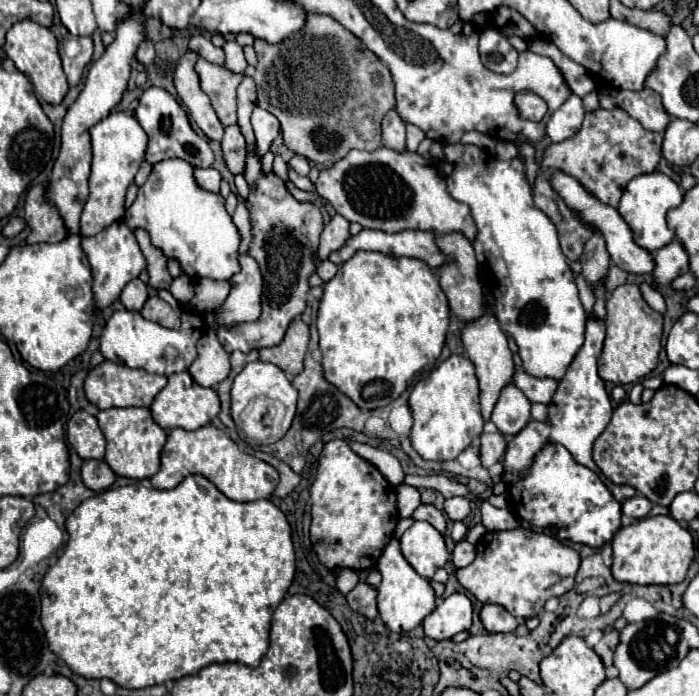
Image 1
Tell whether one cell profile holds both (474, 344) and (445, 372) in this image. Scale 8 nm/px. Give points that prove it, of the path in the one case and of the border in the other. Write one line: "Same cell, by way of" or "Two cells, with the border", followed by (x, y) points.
Two cells, with the border (467, 356), (470, 358), (470, 361), (474, 363), (476, 377), (479, 381), (479, 400), (481, 405), (481, 414), (482, 417), (484, 417), (485, 422)

